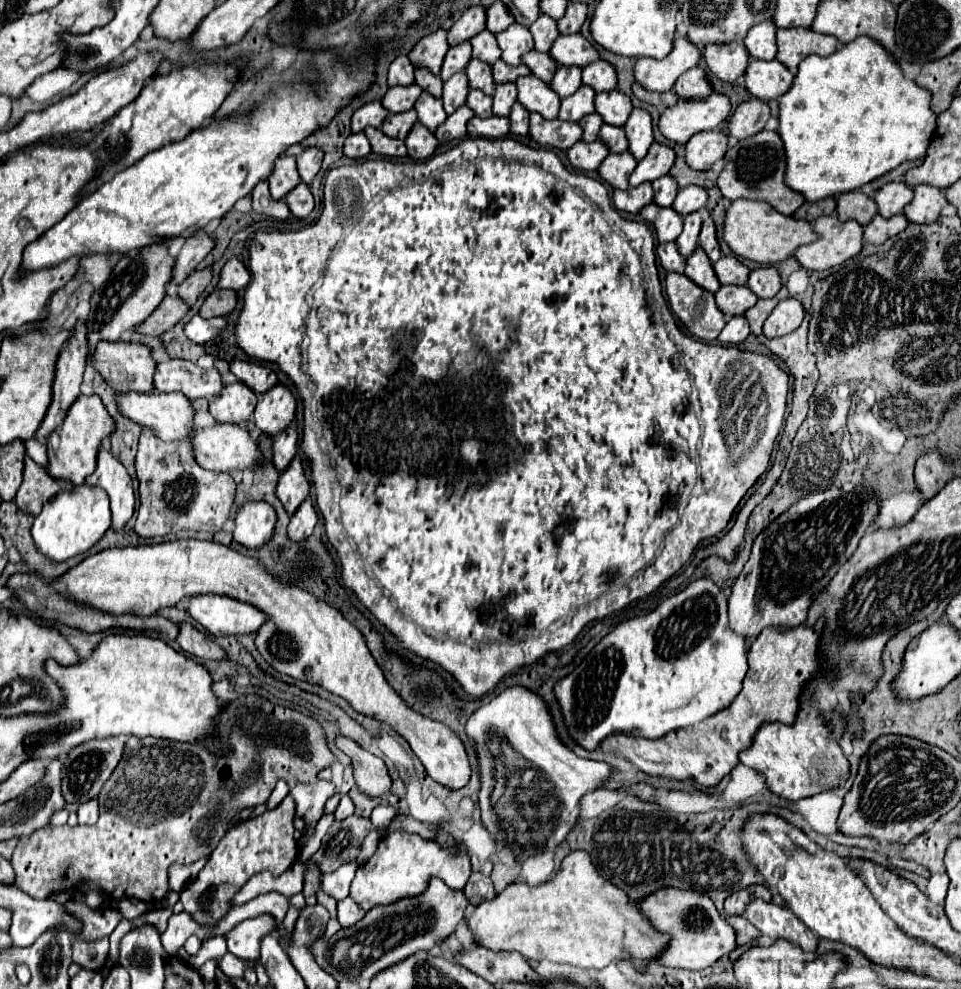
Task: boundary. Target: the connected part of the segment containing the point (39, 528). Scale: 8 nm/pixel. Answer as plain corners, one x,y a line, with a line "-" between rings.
80,485
74,491
60,491
54,499
46,501
40,515
34,519
34,543
52,561
66,561
74,555
88,551
110,527
110,507
104,491

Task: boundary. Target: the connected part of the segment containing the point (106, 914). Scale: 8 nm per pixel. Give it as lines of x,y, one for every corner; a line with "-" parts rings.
82,901
68,903
68,907
70,907
70,911
74,911
84,921
84,929
80,935
84,939
90,939
90,941
104,937
104,935
110,935
114,931
114,927
118,925
118,921
122,919
122,913
116,907
90,909

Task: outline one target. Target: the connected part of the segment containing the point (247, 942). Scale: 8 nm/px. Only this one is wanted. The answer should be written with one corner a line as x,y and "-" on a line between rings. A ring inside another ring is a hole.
258,915
254,919
246,919
228,933
228,951
240,959
256,961
260,957
262,939
276,929
278,923
272,915

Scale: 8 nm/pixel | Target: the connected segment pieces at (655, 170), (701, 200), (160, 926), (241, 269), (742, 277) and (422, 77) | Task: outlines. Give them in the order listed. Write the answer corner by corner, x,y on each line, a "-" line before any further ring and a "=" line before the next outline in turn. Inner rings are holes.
654,141
648,155
638,163
634,173
630,175
630,185
638,187
644,181
654,181
654,179
666,175
672,169
674,159
676,159
676,153
672,147
=
686,185
680,189
676,201
674,201
674,209
680,213
680,215
688,215
690,211
696,211
696,209
702,209
708,201
708,193
702,191
702,187
698,185
=
169,908
152,910
135,918
132,921
132,925
134,927
142,927
144,920
146,923
154,926
161,933
165,931
168,920
172,914
173,912
=
230,259
220,273
220,281
218,287
220,289
234,289
240,291
250,283
250,271
246,269
242,259
=
724,255
714,263
714,271
720,279
722,285
730,283
730,285
744,285
748,279
750,269
734,255
=
418,67
416,69
416,83
424,91
430,91
434,97
442,95
442,79
438,75
434,75
432,71
428,71
426,67

